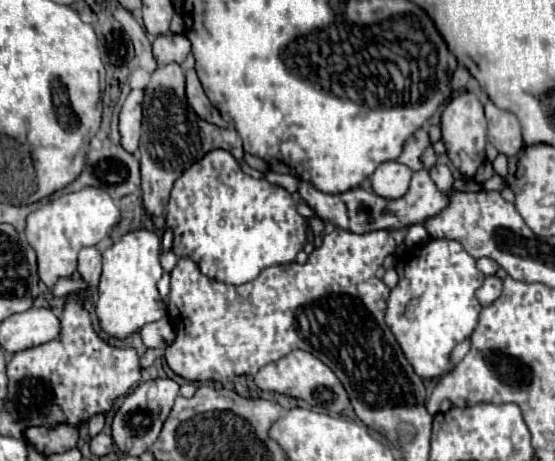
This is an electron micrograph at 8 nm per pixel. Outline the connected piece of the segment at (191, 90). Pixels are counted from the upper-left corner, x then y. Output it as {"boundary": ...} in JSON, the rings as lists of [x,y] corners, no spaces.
{"boundary":[[[194,69],[186,71],[186,97],[188,97],[188,103],[192,105],[192,109],[198,113],[198,117],[202,117],[204,121],[210,121],[218,127],[228,127],[228,123],[220,117],[218,109],[214,109],[214,105],[210,105]]]}

